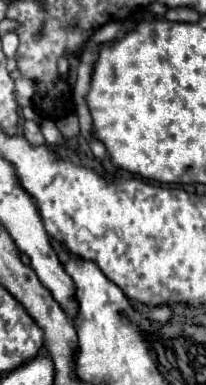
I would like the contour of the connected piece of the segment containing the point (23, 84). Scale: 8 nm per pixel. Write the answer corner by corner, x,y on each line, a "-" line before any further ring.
18,77
16,79
16,101
24,107
32,103
32,97
36,97
36,85
32,85
32,81
28,81
26,77

